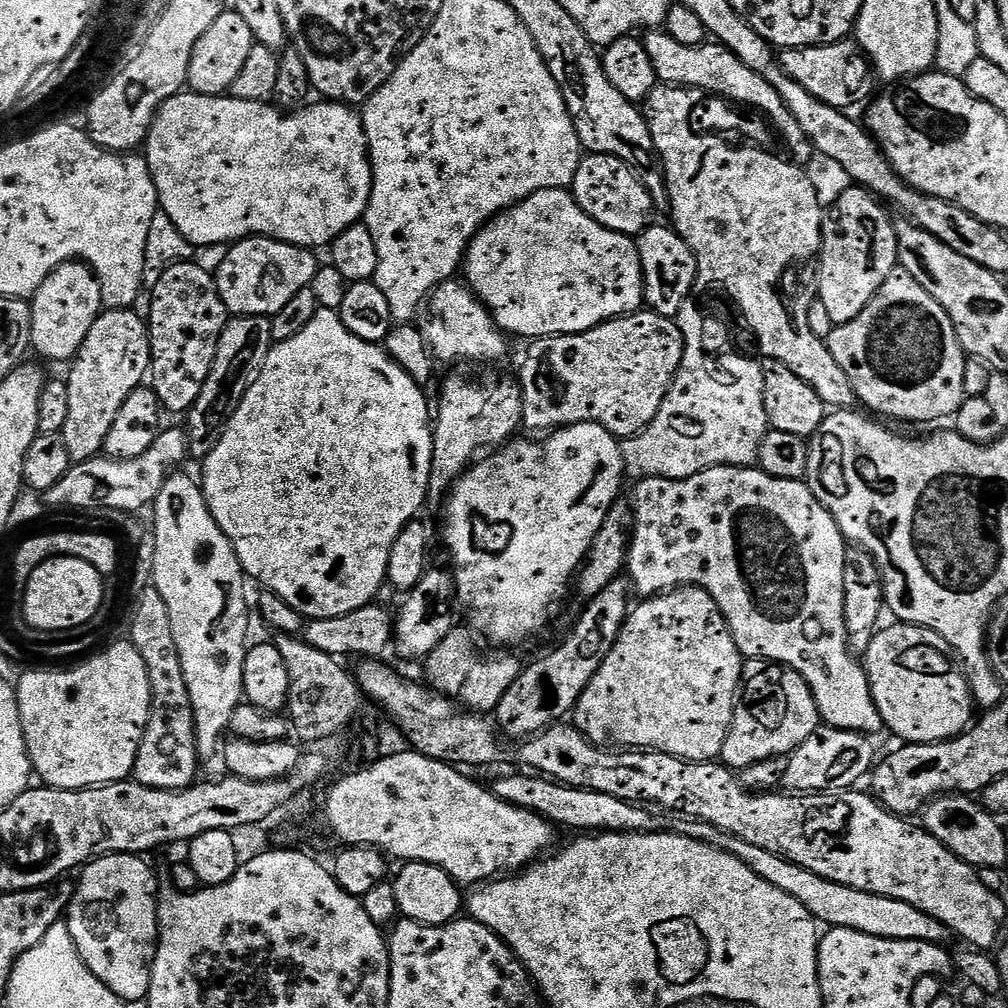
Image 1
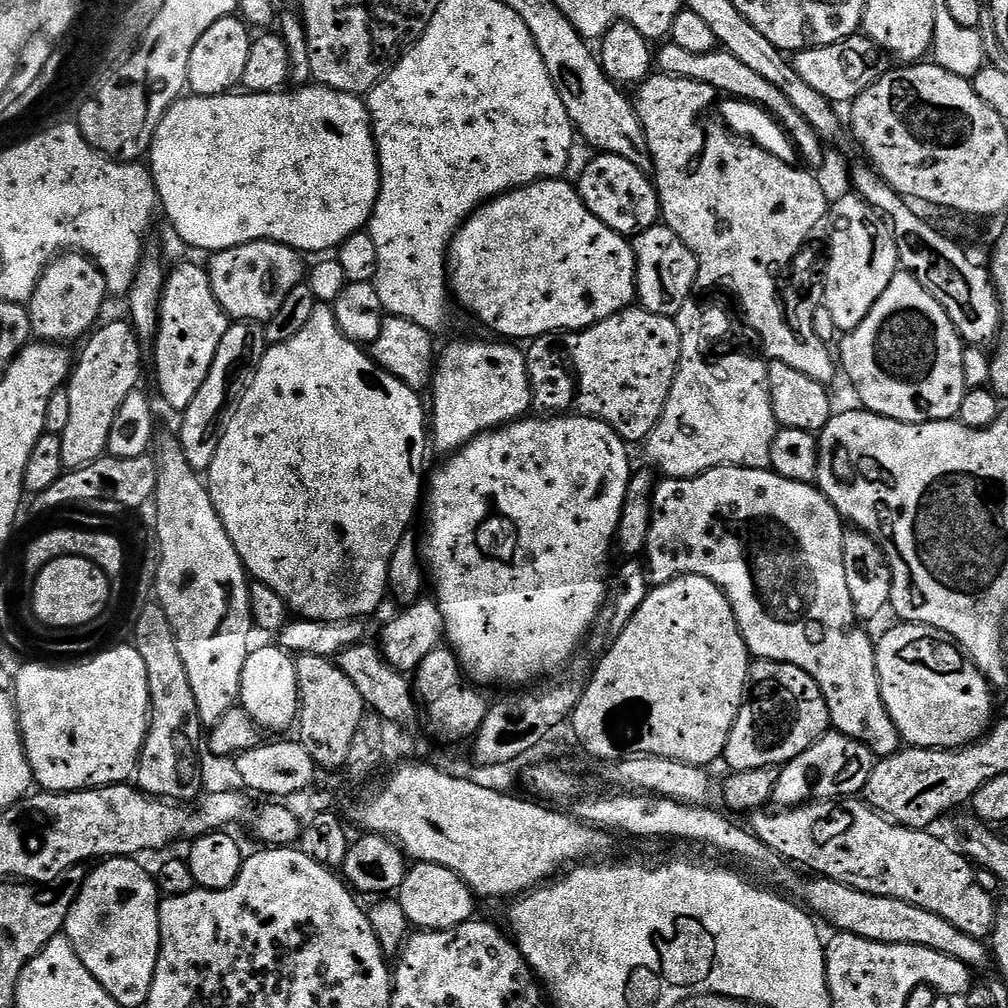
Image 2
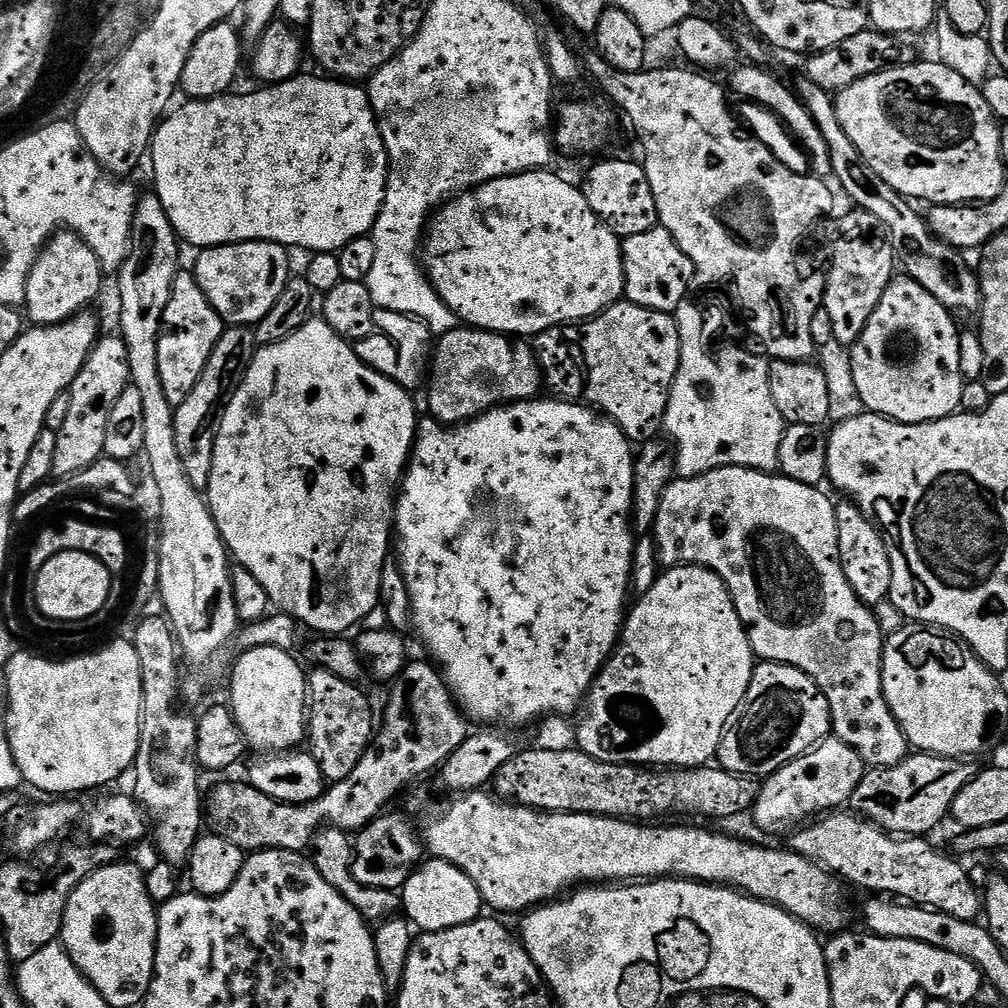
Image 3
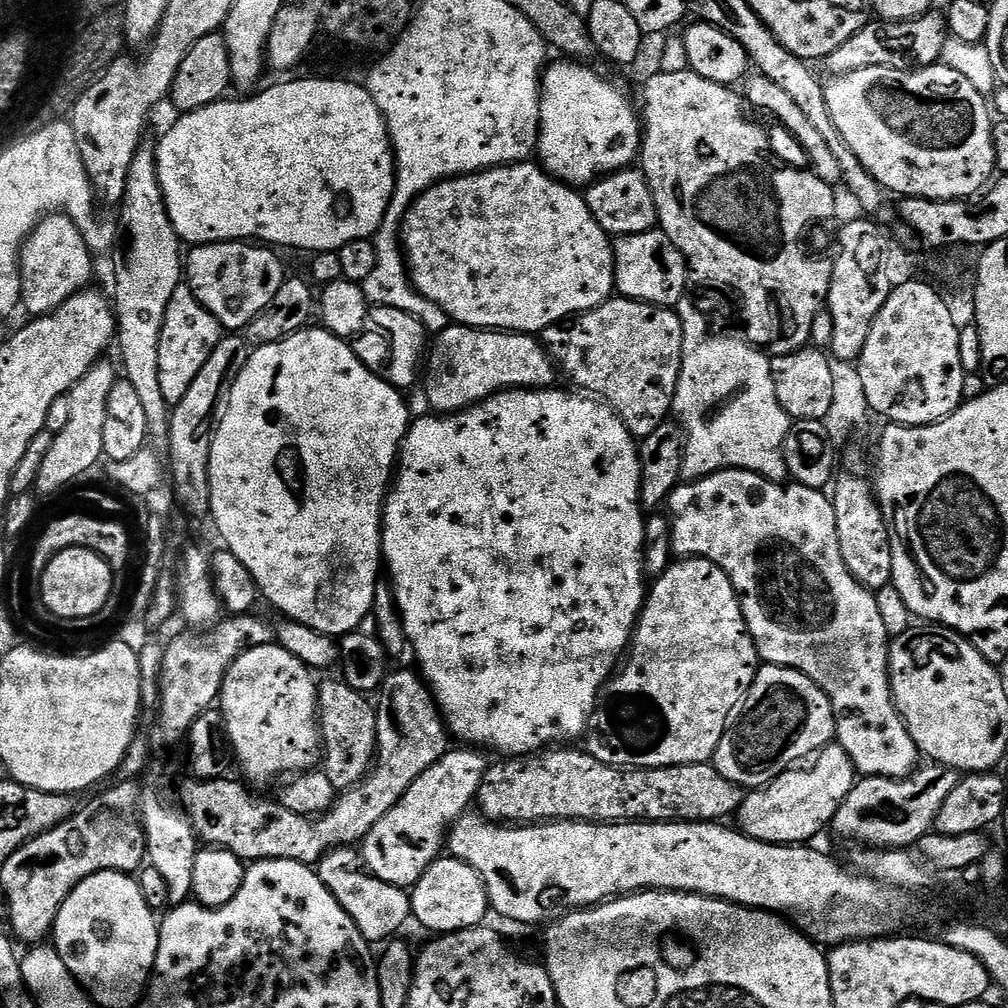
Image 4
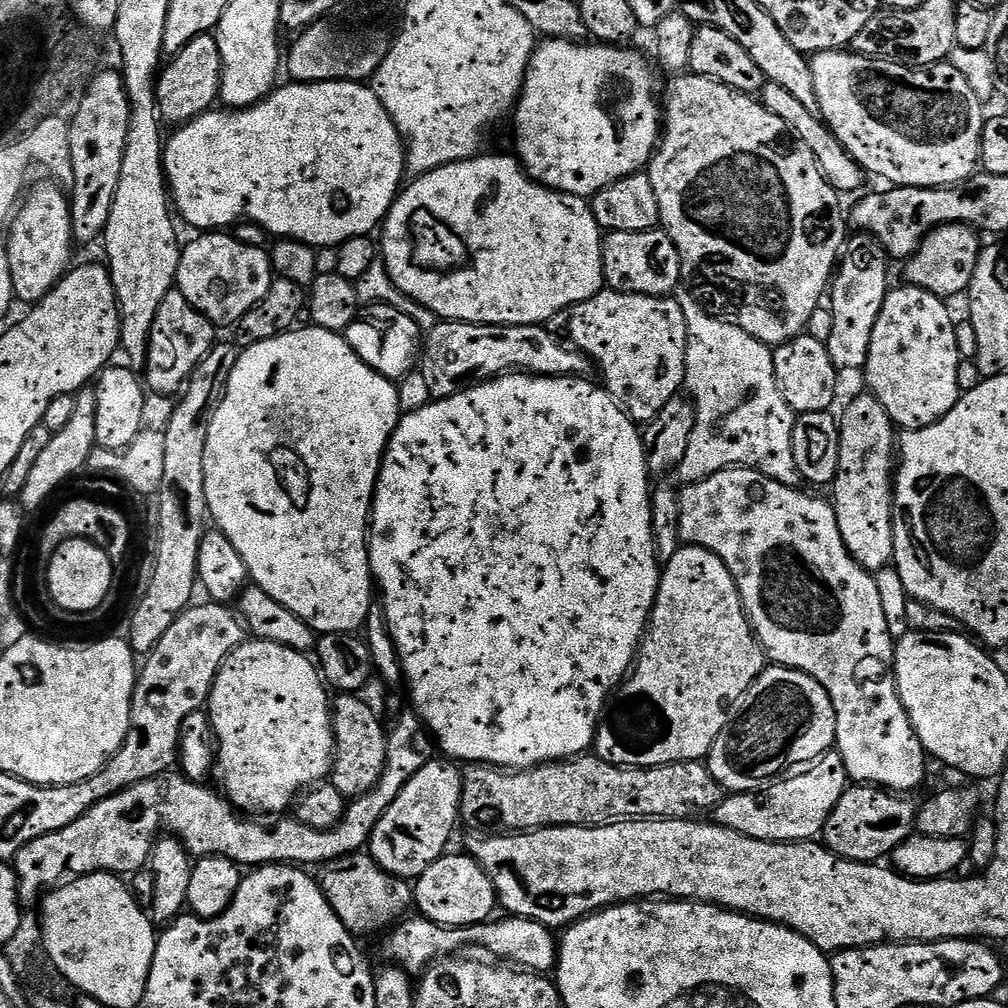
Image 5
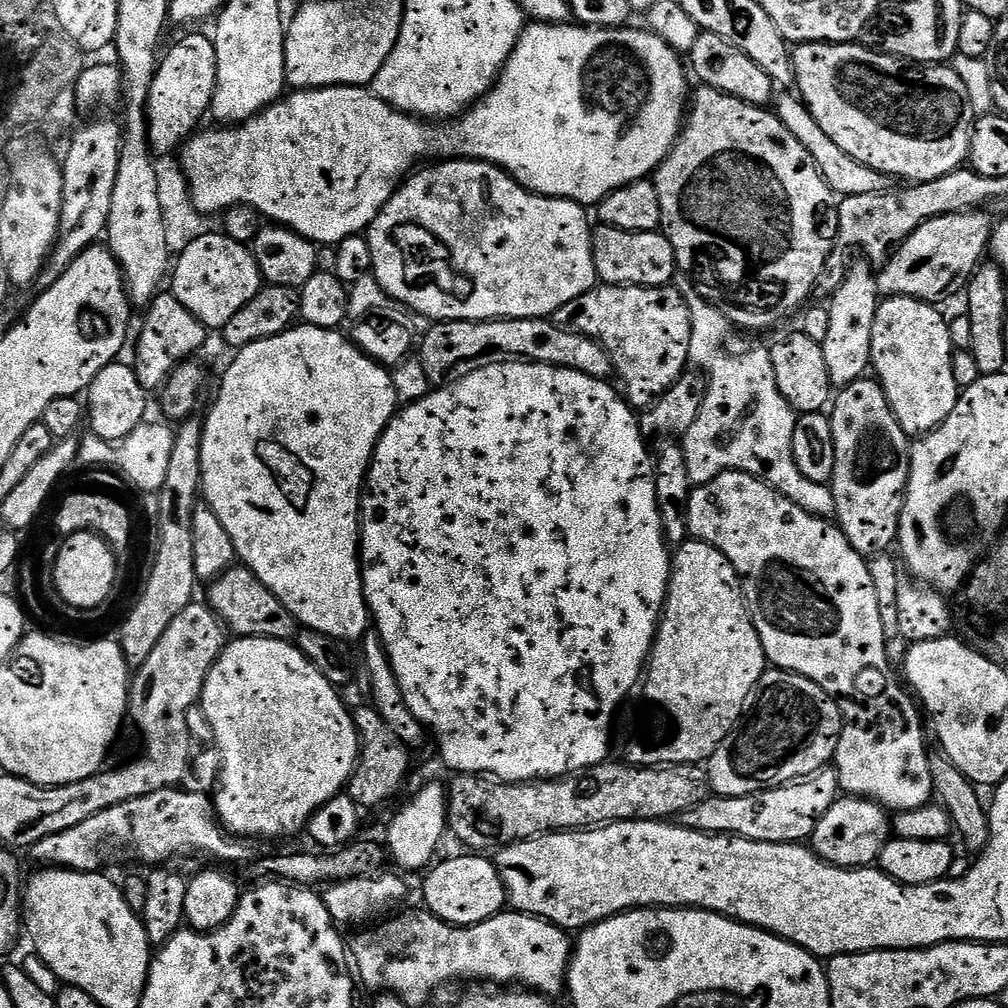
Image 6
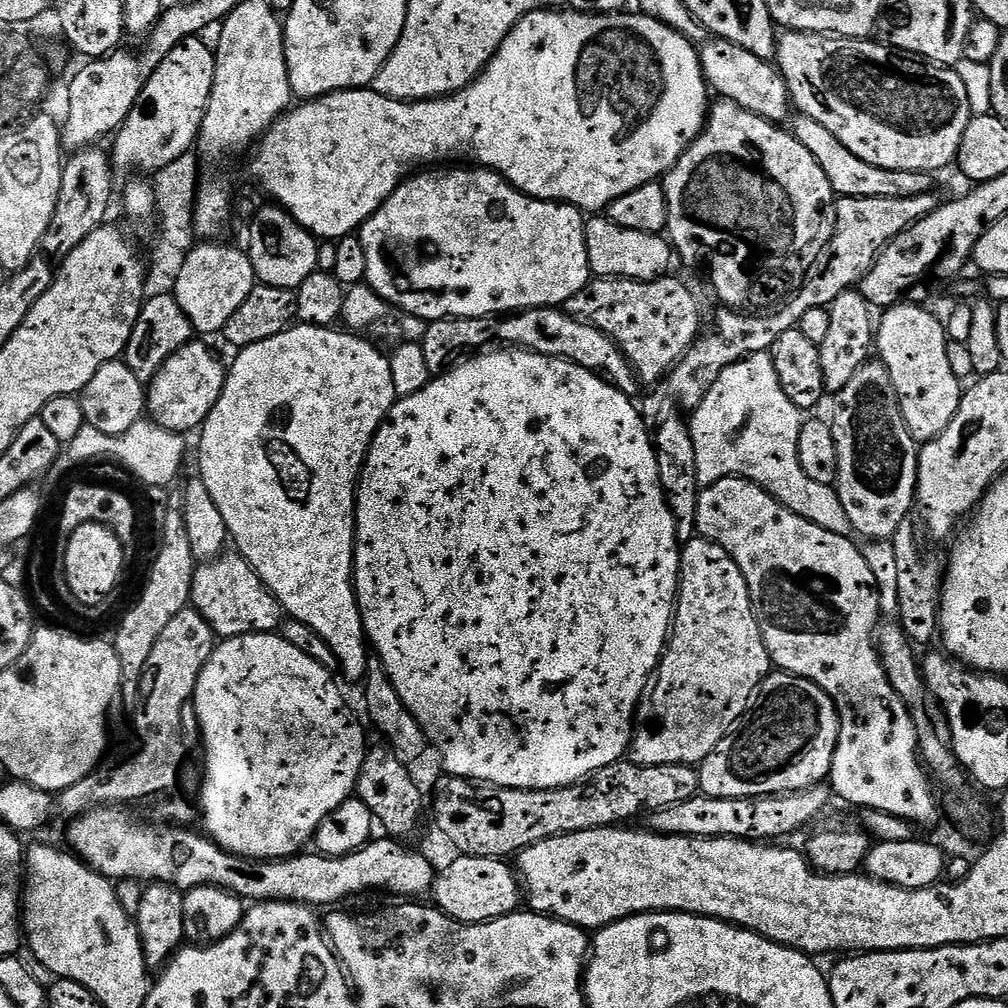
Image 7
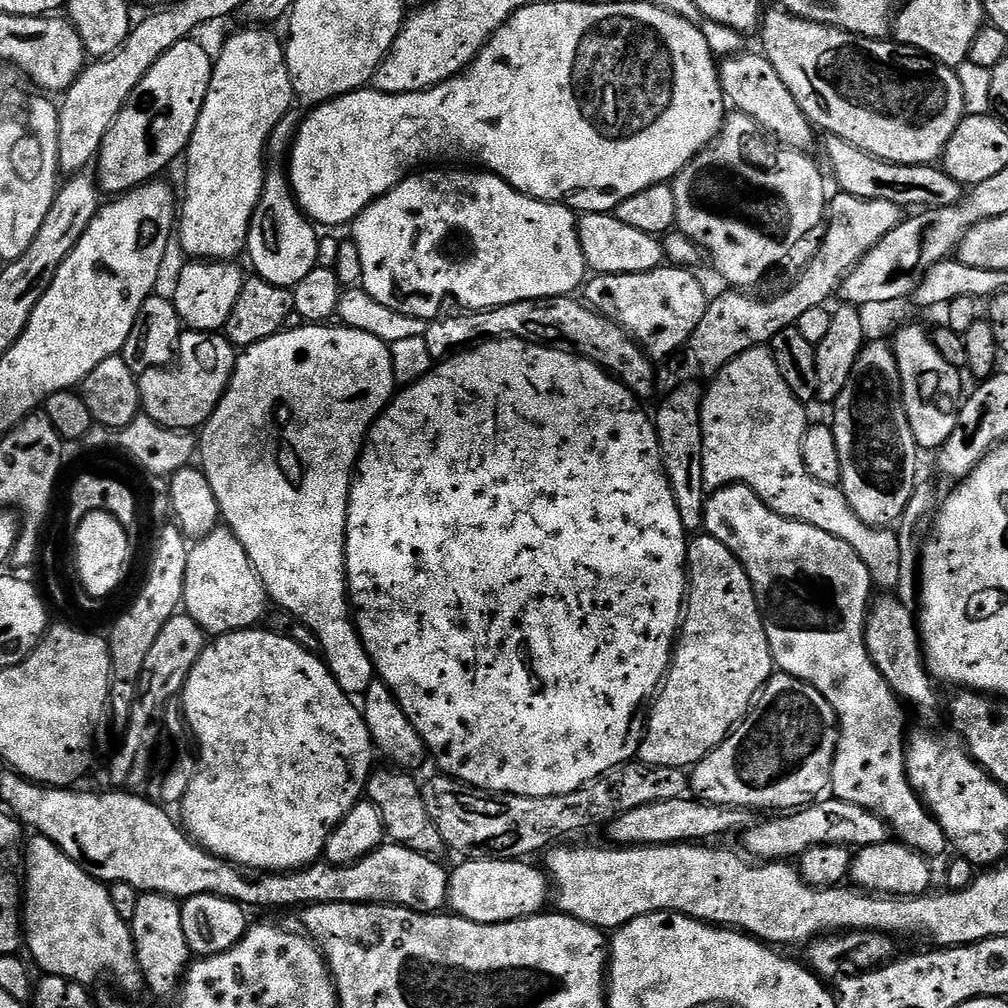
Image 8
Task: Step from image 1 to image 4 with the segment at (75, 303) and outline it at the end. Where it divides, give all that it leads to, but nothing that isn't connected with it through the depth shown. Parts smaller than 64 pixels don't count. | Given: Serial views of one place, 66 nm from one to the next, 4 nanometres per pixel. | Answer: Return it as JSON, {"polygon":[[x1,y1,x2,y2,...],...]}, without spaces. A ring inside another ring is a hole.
{"polygon":[[48,214,32,229,20,249,20,304,35,318,53,312,66,298,89,287,93,253,72,219,63,214]]}

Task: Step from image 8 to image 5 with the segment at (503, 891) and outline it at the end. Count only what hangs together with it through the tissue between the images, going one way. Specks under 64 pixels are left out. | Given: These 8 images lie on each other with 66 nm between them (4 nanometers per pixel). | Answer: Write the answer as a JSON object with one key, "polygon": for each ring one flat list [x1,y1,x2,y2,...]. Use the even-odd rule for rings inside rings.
{"polygon":[[445,854,439,860,435,860,427,870,422,873,414,884,414,904,418,909,420,907,419,915,425,920,433,920,435,924,442,924,445,928,471,928,474,924,485,923,489,919,488,916,492,911,497,911,498,901,496,899,496,891,490,882,490,878,486,874,486,870,482,870,482,866,476,860,472,859,471,855,463,854,464,856,452,856,453,854]]}

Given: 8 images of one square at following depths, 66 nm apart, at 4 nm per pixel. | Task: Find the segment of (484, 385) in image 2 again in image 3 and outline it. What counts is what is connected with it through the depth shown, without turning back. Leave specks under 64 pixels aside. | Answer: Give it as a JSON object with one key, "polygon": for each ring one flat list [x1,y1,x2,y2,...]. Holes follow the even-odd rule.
{"polygon":[[458,326,435,341,426,391,431,419,445,426,465,424,492,408,539,397,542,392,540,361,527,339]]}

